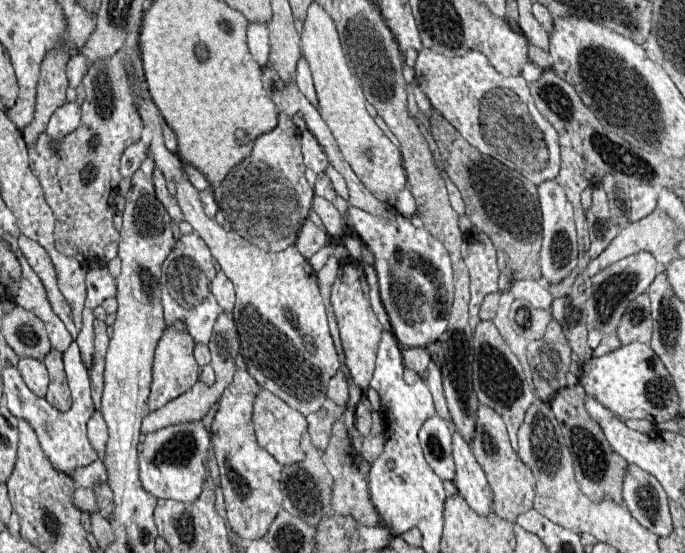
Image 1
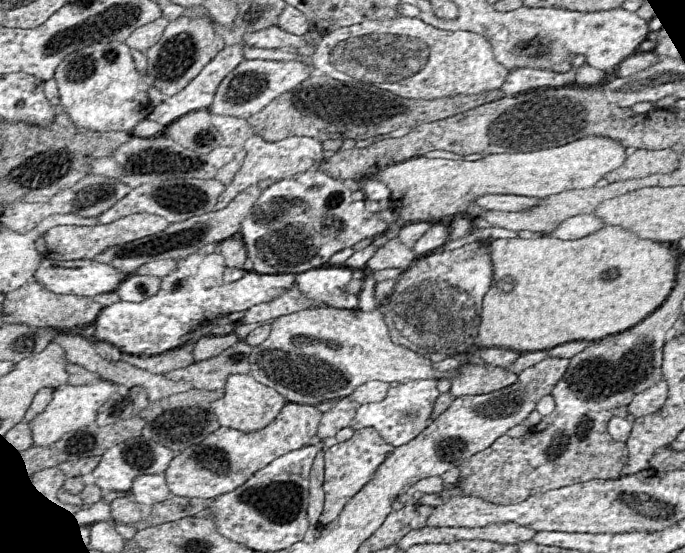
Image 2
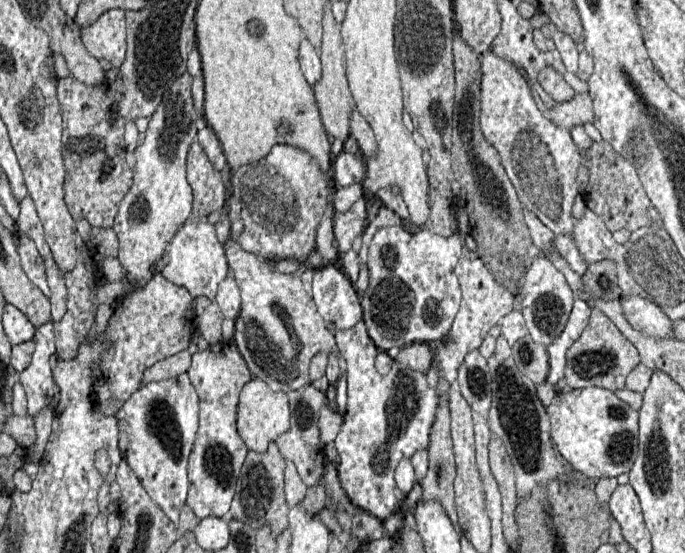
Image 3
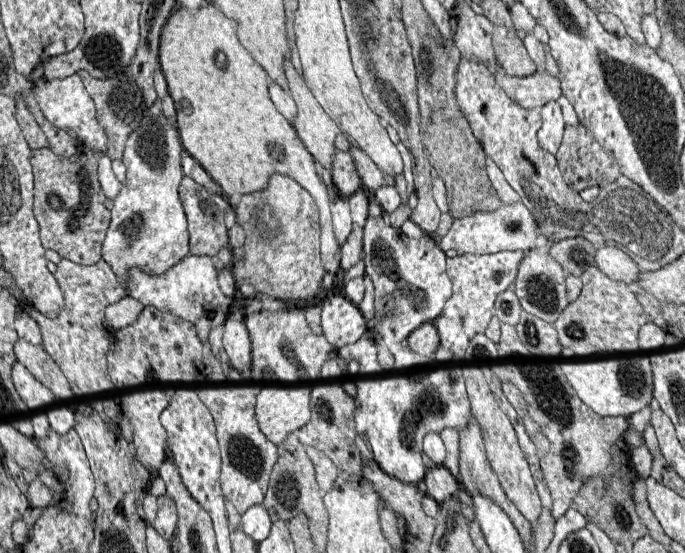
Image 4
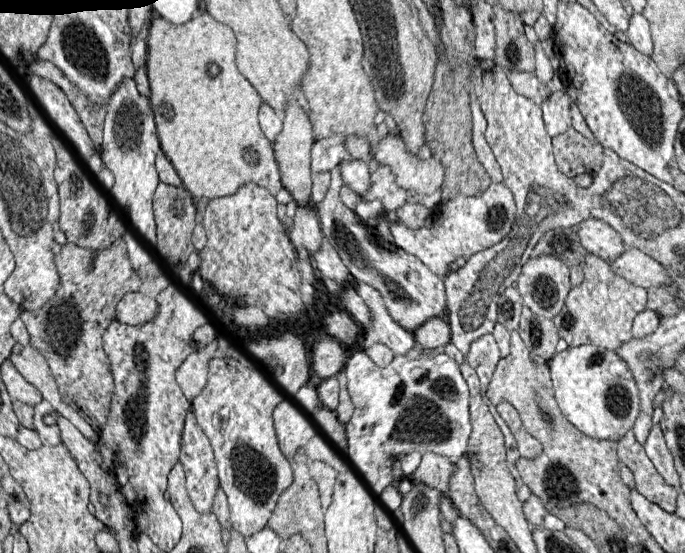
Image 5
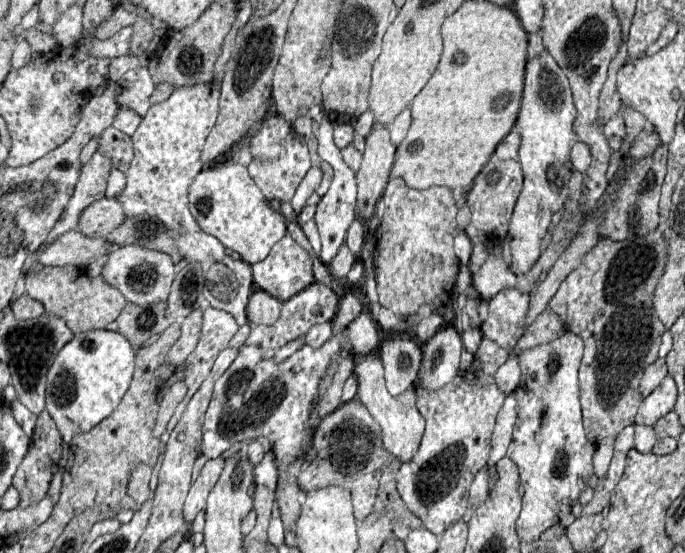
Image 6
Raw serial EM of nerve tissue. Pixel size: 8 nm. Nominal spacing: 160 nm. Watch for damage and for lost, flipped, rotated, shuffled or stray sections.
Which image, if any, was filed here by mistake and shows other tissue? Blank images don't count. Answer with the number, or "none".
none

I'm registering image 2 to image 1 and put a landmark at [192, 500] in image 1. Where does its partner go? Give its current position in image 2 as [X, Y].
[233, 523]

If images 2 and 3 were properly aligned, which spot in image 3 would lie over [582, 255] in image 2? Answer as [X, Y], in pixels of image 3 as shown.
[279, 46]

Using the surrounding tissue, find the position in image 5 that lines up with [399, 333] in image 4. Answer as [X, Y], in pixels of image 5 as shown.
[408, 337]

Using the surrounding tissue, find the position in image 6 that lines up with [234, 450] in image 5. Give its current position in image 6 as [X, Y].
[458, 455]

